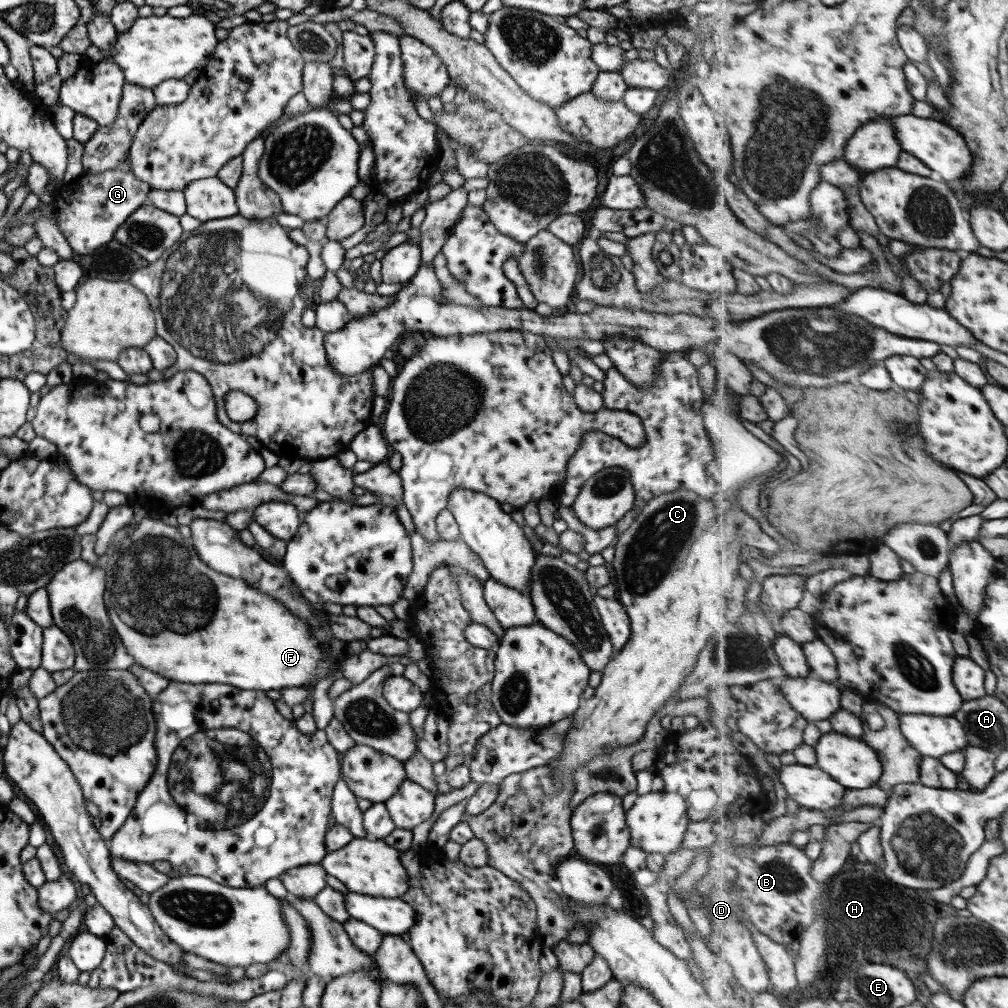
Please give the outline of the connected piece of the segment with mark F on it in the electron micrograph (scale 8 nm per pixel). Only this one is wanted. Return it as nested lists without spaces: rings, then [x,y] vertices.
[[[149,514],[145,515],[137,524],[137,527],[131,534],[125,538],[119,538],[119,548],[115,554],[109,558],[107,566],[109,566],[109,596],[107,596],[107,580],[105,580],[104,601],[107,610],[107,616],[125,648],[125,652],[133,658],[135,664],[139,664],[141,668],[147,668],[151,672],[165,676],[167,680],[177,680],[177,682],[189,682],[189,684],[223,684],[231,685],[243,691],[248,690],[279,690],[280,688],[291,688],[292,686],[304,686],[309,683],[313,686],[321,677],[329,675],[333,669],[339,670],[341,659],[347,659],[349,655],[359,655],[359,647],[353,649],[353,653],[349,654],[345,650],[336,656],[331,656],[330,648],[323,649],[317,638],[313,636],[313,632],[297,618],[293,616],[293,612],[289,612],[289,608],[283,608],[281,602],[277,602],[275,598],[259,592],[257,588],[249,586],[241,579],[231,578],[225,574],[219,574],[211,570],[209,566],[203,564],[197,556],[192,545],[185,542],[177,531],[176,527],[165,525],[160,520],[149,518]]]

